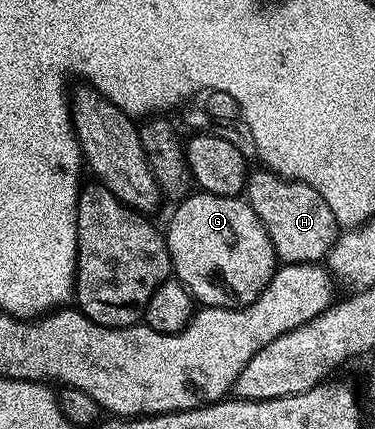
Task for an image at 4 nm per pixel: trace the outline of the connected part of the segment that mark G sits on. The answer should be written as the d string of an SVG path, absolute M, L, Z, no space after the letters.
M202 191L192 192L190 195L182 198L176 205L179 206L172 211L171 222L168 223L167 229L165 225L165 236L167 239L167 246L169 247L171 268L174 276L190 291L192 298L194 298L200 306L213 309L240 309L242 305L253 303L253 299L257 299L257 295L261 295L261 291L265 291L269 279L274 275L277 268L275 248L269 239L269 231L265 231L261 219L257 219L257 211L253 211L251 204L242 196L226 197L225 195L213 195L212 193L204 193Z

